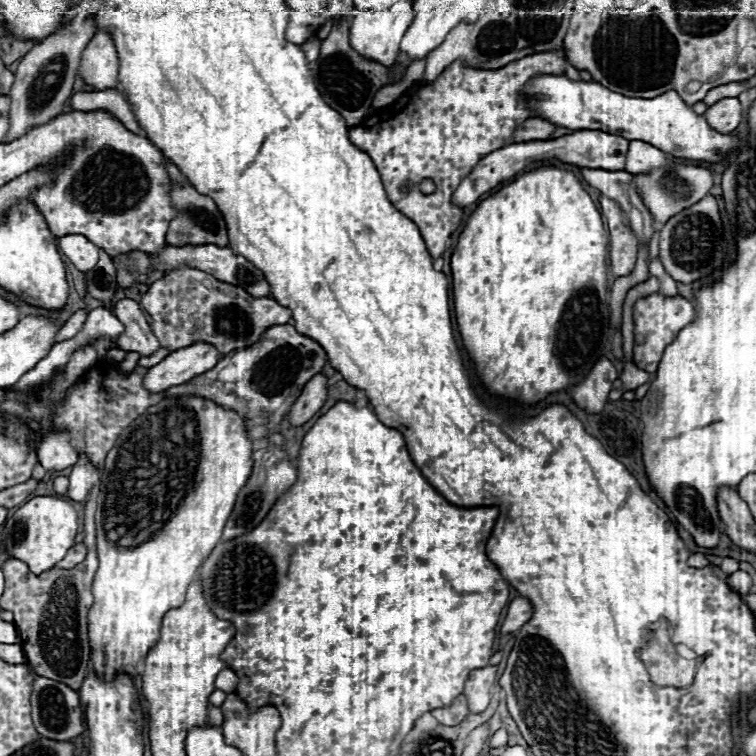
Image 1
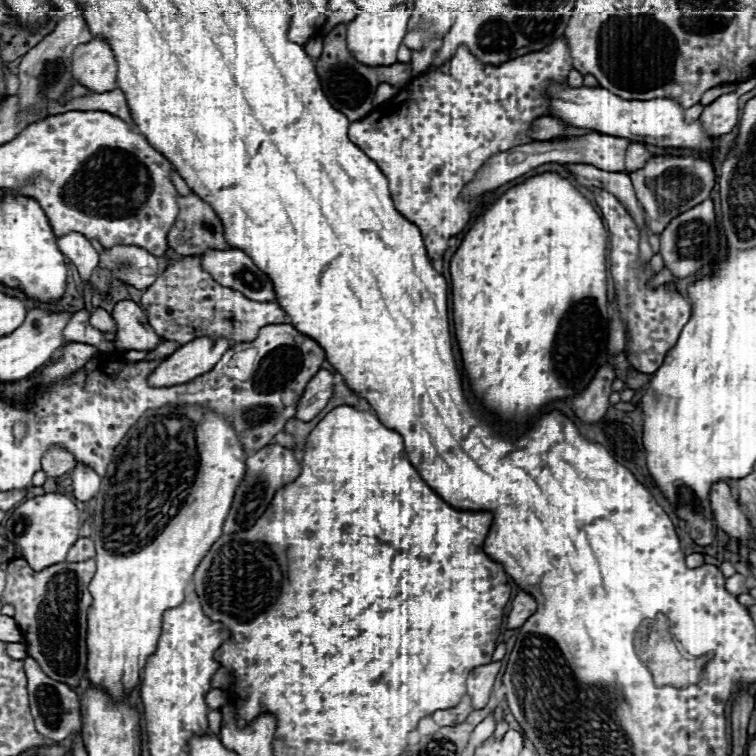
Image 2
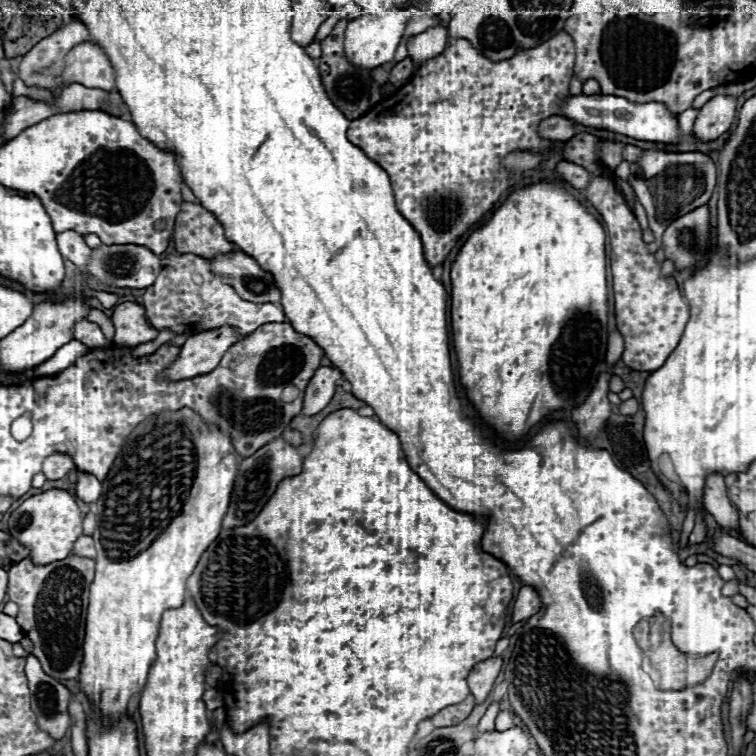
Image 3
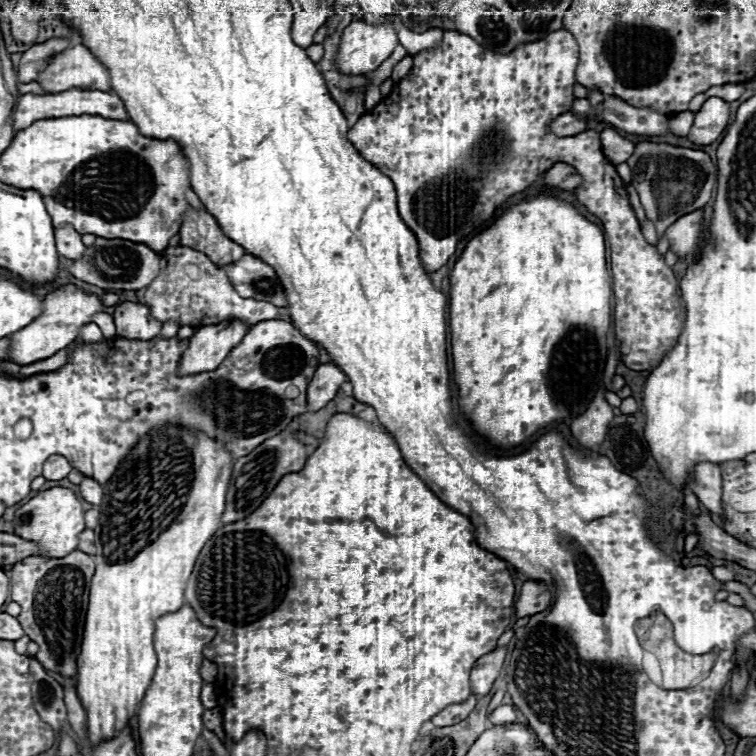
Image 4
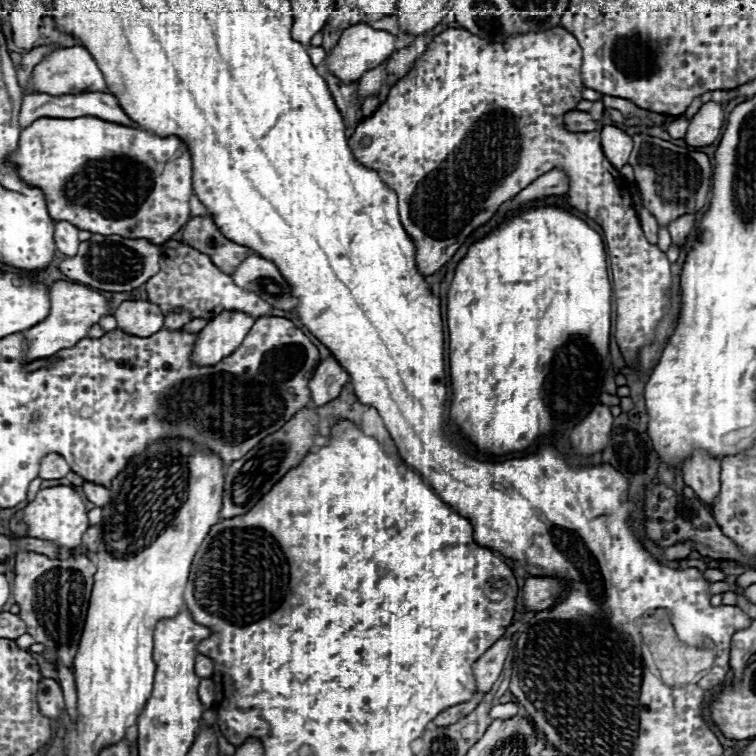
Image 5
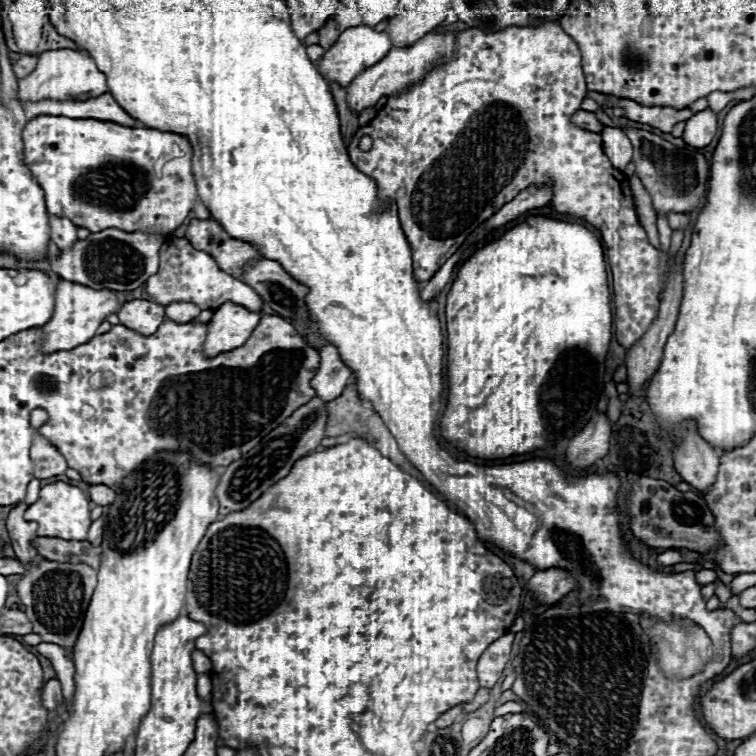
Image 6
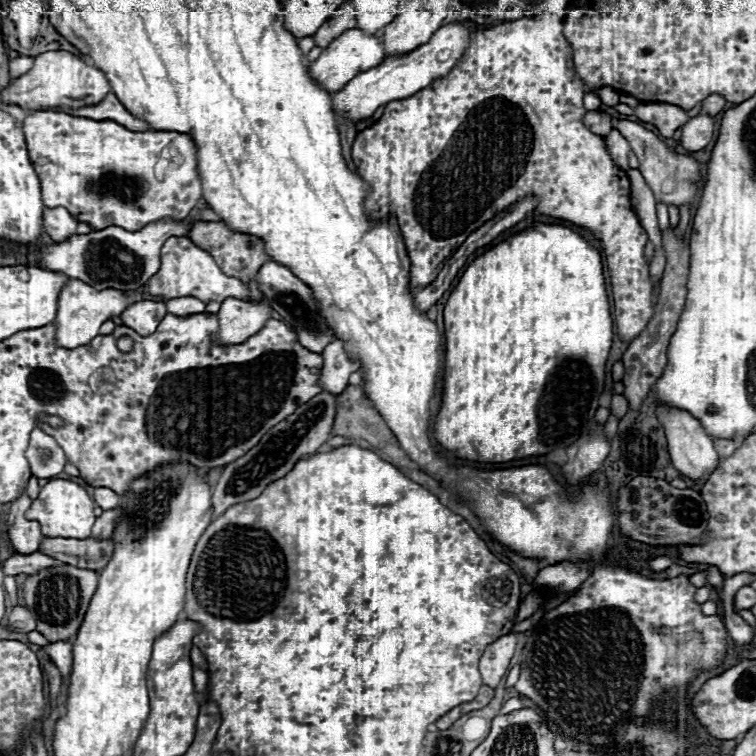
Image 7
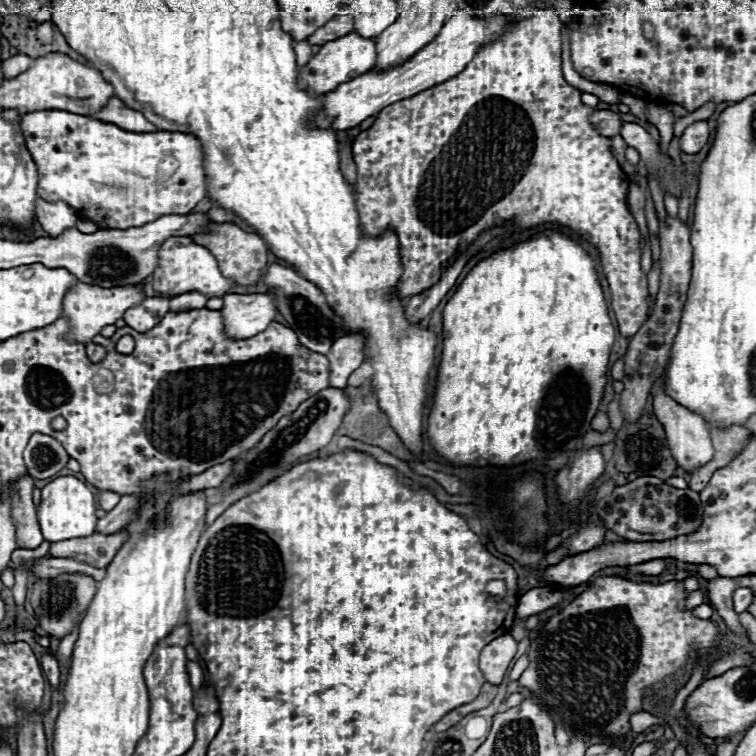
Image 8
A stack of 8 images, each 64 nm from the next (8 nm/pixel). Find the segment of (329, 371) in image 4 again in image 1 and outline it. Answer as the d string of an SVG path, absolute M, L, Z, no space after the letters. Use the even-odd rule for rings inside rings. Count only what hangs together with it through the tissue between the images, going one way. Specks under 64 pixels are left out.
M318 374L314 376L298 396L298 400L292 404L292 410L288 414L288 420L292 426L306 424L324 404L326 400L326 376Z

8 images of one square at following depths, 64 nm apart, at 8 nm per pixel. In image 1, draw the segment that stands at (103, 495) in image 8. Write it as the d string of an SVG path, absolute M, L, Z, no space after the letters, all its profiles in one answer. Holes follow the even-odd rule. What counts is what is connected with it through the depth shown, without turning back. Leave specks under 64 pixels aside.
M82 454L78 458L78 462L74 464L68 480L70 480L70 486L68 486L66 496L70 500L74 500L74 502L84 502L86 496L88 496L88 492L90 492L90 488L98 482L98 472L90 464L90 460L88 460L86 454Z

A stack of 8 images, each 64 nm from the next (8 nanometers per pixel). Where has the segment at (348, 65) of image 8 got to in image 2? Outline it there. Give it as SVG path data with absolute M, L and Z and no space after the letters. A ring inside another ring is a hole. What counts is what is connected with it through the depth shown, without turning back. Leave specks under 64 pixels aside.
M398 4L392 10L388 10L382 18L372 18L370 14L358 14L348 24L348 48L362 60L362 64L396 64L396 52L402 44L402 38L408 32L408 20L410 20L410 8L408 4Z

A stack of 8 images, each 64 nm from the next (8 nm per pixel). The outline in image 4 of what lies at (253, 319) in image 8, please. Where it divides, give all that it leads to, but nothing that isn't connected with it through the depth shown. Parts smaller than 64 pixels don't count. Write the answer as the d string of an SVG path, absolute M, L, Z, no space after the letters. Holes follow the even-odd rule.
M224 320L222 324L200 328L188 340L188 348L184 350L176 372L180 376L212 372L230 354L230 348L244 338L246 332L248 328L238 320Z

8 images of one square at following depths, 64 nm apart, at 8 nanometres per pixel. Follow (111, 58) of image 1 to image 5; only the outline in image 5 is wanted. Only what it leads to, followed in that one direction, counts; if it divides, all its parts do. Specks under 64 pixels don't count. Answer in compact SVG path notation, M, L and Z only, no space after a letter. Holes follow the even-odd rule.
M72 46L72 48L60 48L54 50L46 60L42 60L26 84L26 88L32 88L30 92L50 92L50 96L62 96L62 92L106 92L106 82L104 74L100 72L98 64L90 56L90 52L82 46Z

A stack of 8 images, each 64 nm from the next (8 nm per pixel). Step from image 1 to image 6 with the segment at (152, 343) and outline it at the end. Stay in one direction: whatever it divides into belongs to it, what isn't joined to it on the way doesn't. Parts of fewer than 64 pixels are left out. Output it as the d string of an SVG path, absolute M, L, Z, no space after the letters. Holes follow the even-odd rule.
M132 300L122 304L122 308L118 310L118 318L122 326L142 336L150 336L164 322L164 308L148 300Z

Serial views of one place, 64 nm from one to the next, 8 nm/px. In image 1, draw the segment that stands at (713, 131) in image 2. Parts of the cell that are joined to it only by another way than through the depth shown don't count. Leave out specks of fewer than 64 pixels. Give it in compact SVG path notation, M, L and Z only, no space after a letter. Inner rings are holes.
M724 98L724 100L716 102L714 106L710 106L706 110L706 120L714 130L730 134L732 130L736 130L744 122L744 110L742 110L740 100L738 98Z

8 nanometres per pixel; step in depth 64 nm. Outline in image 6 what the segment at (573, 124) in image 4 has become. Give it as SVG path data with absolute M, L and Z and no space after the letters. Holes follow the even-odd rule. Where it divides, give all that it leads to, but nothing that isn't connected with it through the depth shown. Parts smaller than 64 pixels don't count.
M578 110L574 116L572 116L572 124L584 128L584 130L590 130L590 132L602 132L604 124L600 124L594 116L594 112L586 112L586 110Z

